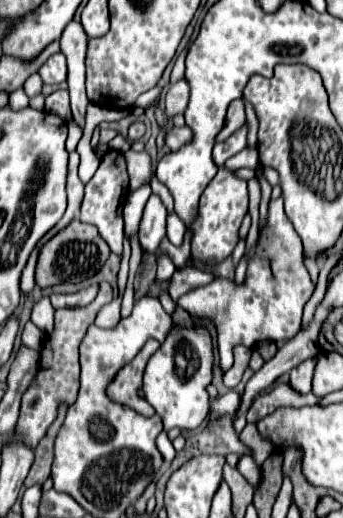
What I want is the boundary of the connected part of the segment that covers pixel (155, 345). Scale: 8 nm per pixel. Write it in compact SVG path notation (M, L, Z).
M154 339L147 341L145 347L139 351L139 355L117 373L117 377L113 379L113 383L107 389L107 395L113 401L123 403L123 405L129 405L131 409L135 409L137 413L141 413L145 417L151 417L155 413L155 409L147 403L145 397L139 395L139 389L143 387L143 371L145 371L145 365L147 365L149 357L157 349L159 349L159 341Z

